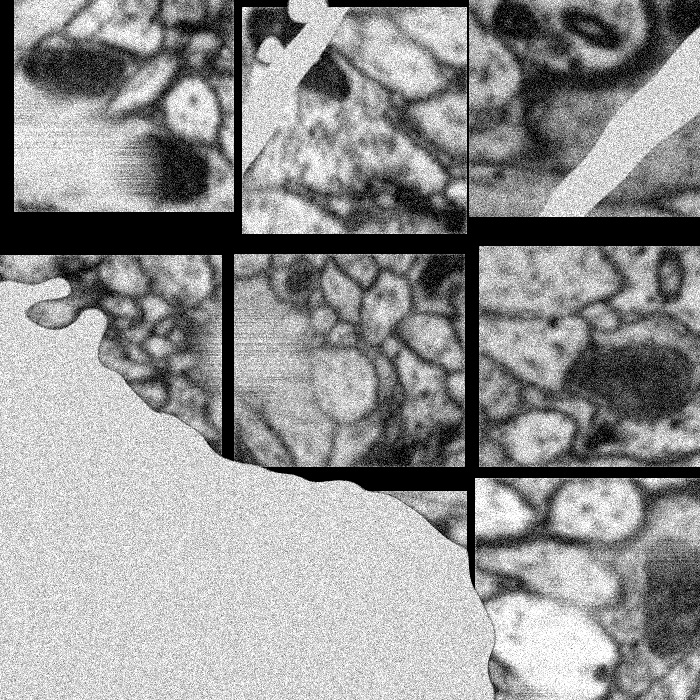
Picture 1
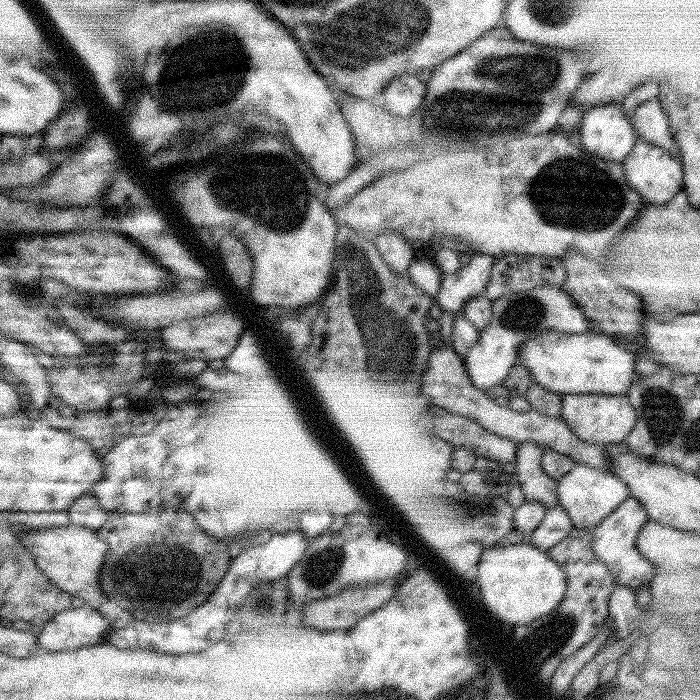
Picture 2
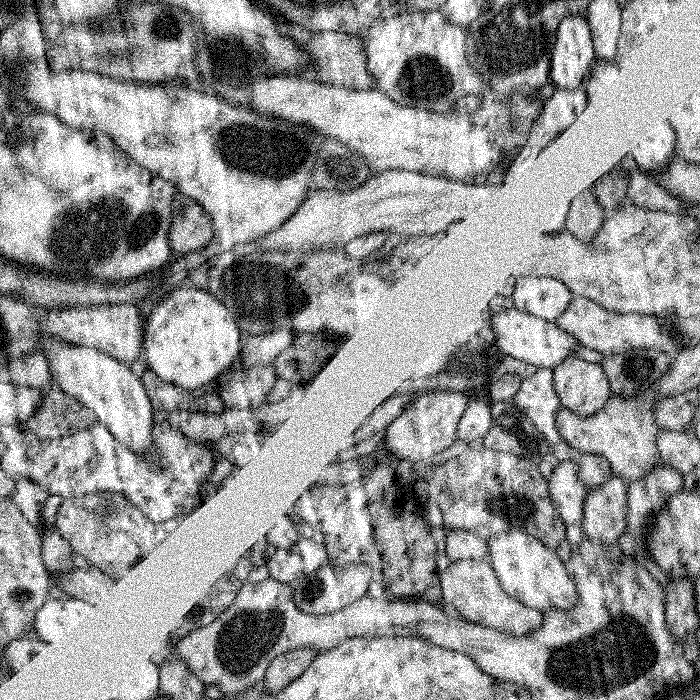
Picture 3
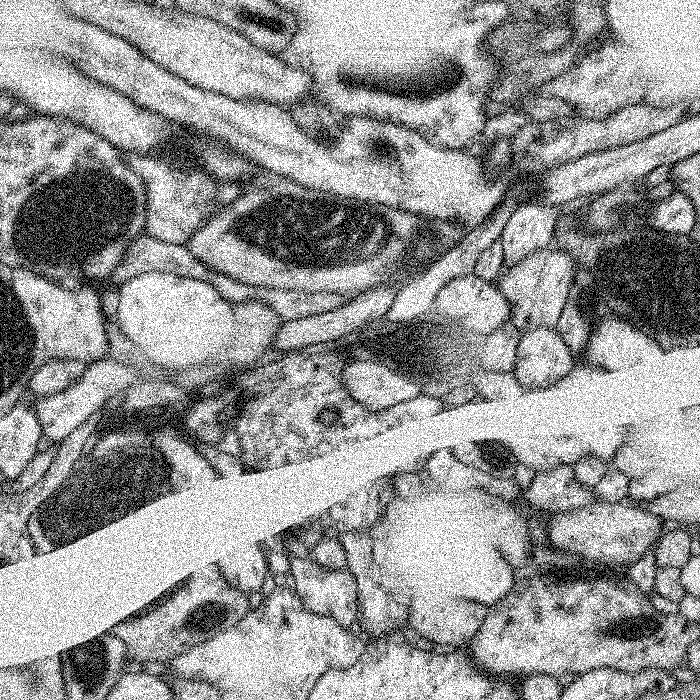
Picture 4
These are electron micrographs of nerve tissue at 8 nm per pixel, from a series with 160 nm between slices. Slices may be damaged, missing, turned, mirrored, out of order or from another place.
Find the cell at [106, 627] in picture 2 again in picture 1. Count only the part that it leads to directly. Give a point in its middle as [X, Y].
[541, 436]

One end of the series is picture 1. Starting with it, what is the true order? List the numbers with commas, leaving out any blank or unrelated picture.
1, 2, 3, 4

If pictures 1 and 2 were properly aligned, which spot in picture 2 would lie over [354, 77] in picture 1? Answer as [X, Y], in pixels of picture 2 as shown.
[126, 312]

